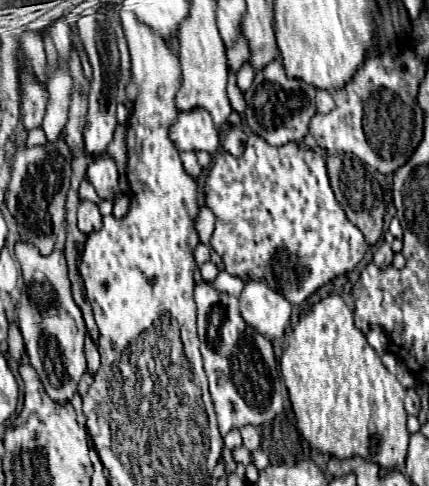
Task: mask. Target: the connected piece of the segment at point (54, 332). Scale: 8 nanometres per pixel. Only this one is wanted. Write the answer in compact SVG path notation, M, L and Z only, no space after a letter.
M16 241L14 253L16 253L16 259L22 267L22 279L24 279L22 297L18 301L18 327L24 337L28 361L36 369L46 393L56 401L68 401L74 397L78 381L80 381L82 373L86 371L86 359L84 359L86 325L82 319L82 311L72 297L72 283L68 279L68 265L66 265L64 251L56 247L50 255L40 255L38 247L34 247L32 243Z

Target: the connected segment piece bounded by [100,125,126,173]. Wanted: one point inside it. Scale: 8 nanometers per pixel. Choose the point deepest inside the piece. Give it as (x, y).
(116, 150)

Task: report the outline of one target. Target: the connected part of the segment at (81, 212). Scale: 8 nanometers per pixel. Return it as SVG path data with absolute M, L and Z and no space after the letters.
M82 201L78 207L78 229L84 235L90 235L92 231L98 231L102 227L102 215L96 205L90 201Z

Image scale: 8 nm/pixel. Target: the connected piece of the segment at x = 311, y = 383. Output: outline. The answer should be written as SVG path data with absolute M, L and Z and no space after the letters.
M328 295L316 303L310 313L300 317L298 325L288 333L288 349L280 359L280 369L290 393L298 431L314 449L338 459L358 455L382 469L392 469L404 463L408 449L404 409L406 389L392 373L388 373L378 353L368 345L364 333L354 327L352 311L340 295Z

